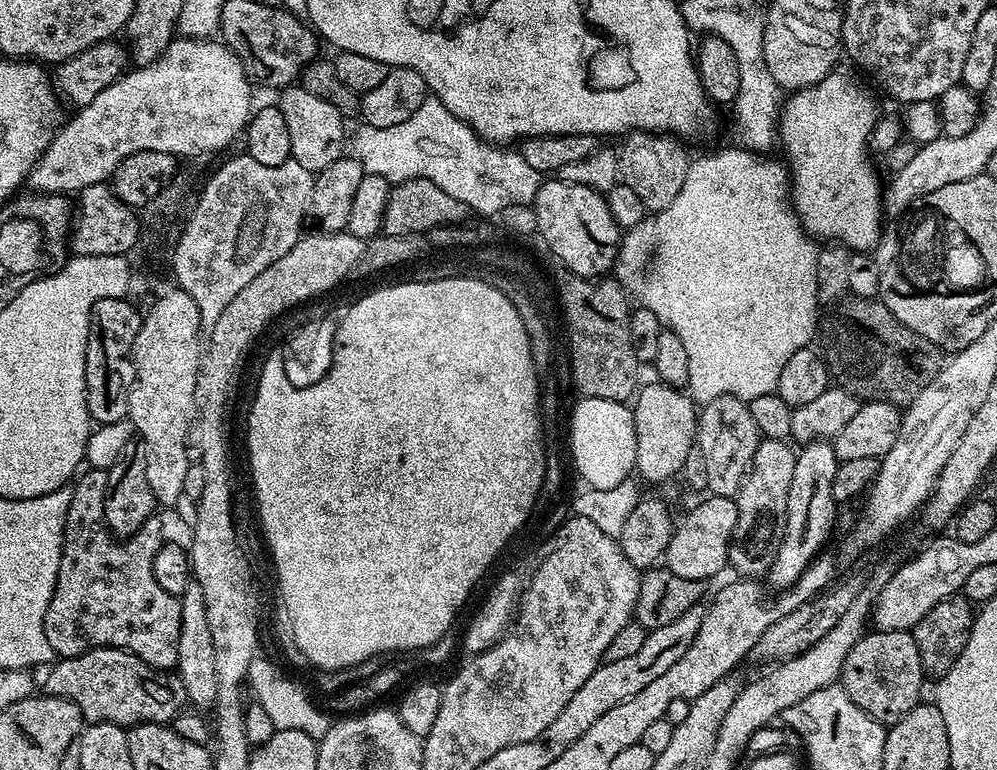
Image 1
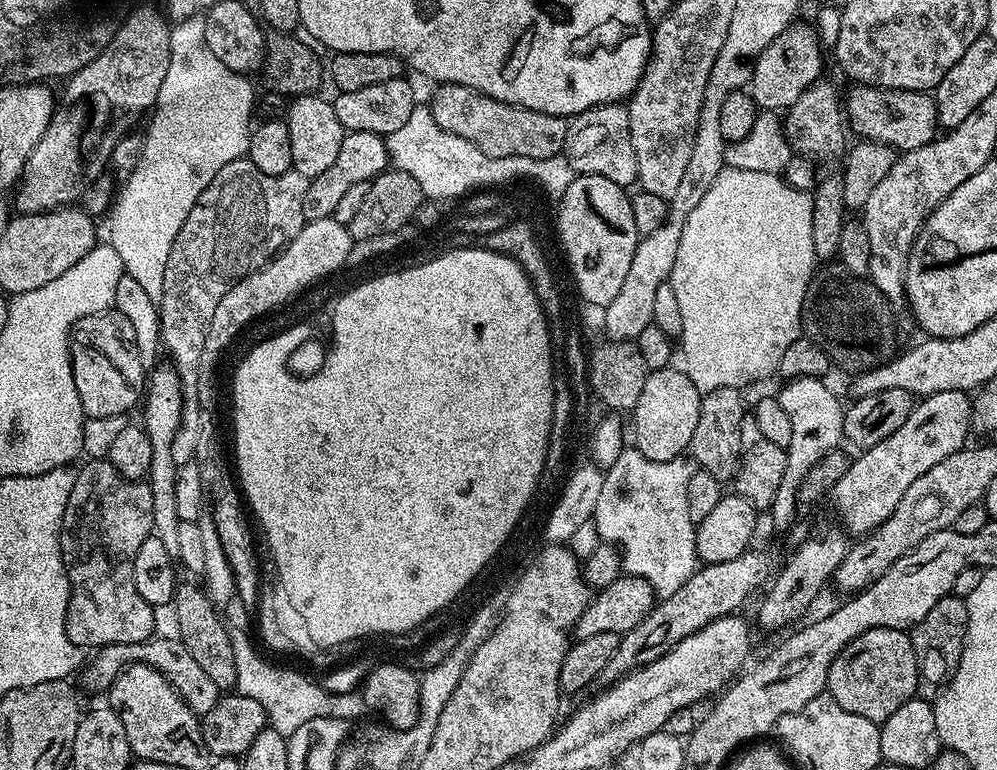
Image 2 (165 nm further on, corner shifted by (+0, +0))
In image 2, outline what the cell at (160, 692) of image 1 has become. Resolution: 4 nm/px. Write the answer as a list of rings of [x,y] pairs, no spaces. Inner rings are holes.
[[[153,638],[144,640],[141,644],[111,644],[105,648],[97,648],[87,657],[78,679],[90,691],[104,694],[114,682],[114,678],[118,678],[118,674],[122,674],[122,670],[132,664],[149,664],[154,670],[161,672],[172,685],[172,689],[182,697],[186,706],[190,706],[190,710],[196,716],[210,714],[210,710],[214,710],[214,706],[220,701],[221,688],[214,686],[214,681],[202,670],[202,666],[198,666],[197,660],[190,655],[190,650],[186,650],[186,646],[179,638],[172,640]]]

